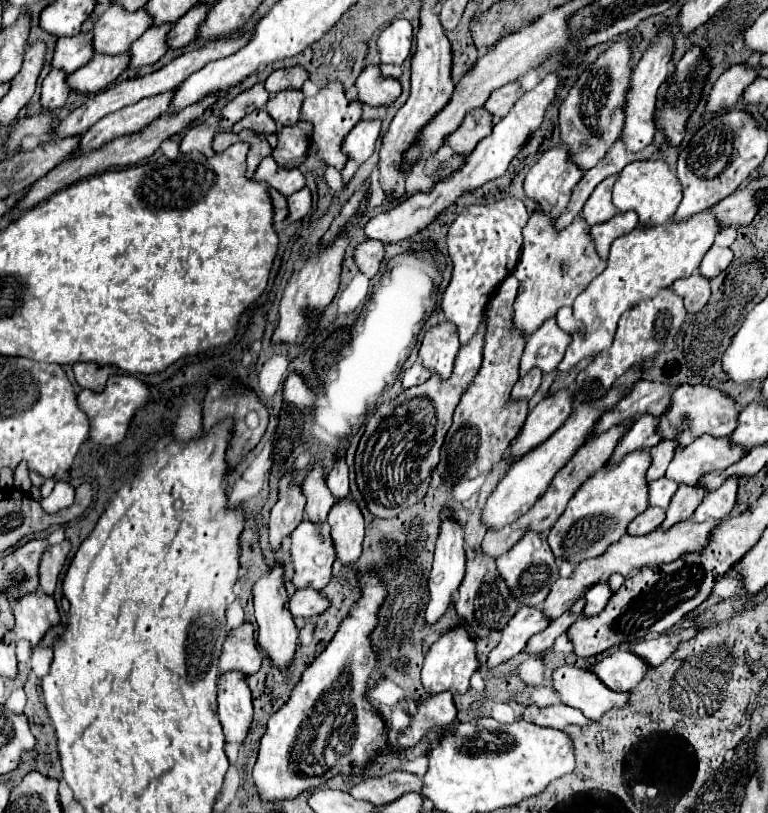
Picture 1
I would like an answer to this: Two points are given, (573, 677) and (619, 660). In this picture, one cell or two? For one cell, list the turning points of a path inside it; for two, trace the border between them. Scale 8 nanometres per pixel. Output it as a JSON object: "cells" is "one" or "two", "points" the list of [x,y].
{"cells":"two","points":[[585,668],[586,671],[593,673],[602,683],[604,683],[604,685],[606,685],[606,687],[608,687],[610,691],[628,692]]}

